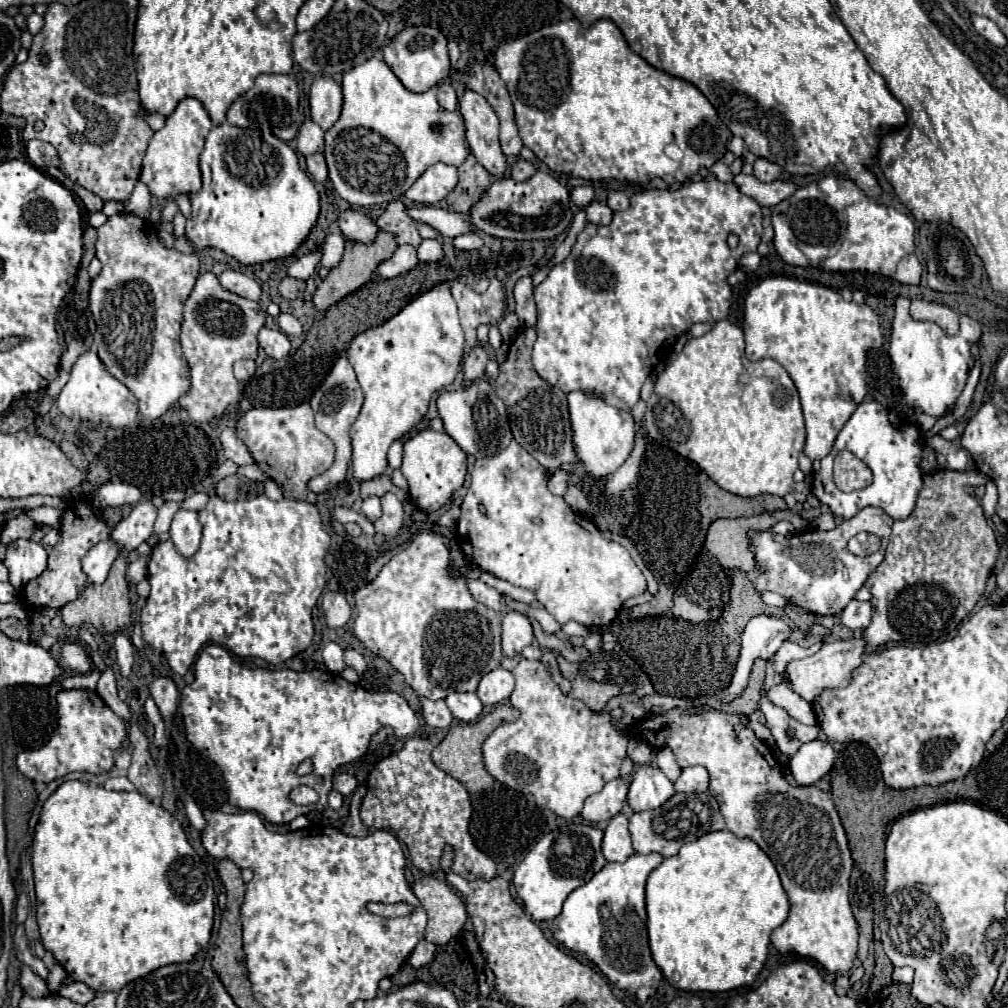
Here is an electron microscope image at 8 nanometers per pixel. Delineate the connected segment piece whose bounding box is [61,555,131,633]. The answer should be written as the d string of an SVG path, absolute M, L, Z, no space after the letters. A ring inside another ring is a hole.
M119 555L109 571L109 577L101 585L87 585L79 599L67 603L61 609L63 623L69 627L81 627L81 625L93 625L99 633L115 633L121 631L123 627L131 625L131 605L129 605L129 587L125 581L125 569L127 569L127 559L125 555Z

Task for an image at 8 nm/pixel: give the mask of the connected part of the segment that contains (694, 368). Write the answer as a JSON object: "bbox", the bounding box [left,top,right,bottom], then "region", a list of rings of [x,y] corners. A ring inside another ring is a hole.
{"bbox":[643,319,811,497],"region":[[[729,319],[717,321],[713,329],[701,337],[691,337],[681,353],[669,357],[667,369],[659,375],[655,391],[647,401],[643,423],[653,441],[695,461],[719,487],[733,495],[755,497],[759,493],[771,493],[783,497],[797,491],[797,487],[799,492],[811,493],[807,483],[797,486],[793,481],[797,459],[805,447],[805,423],[797,387],[775,359],[749,361],[745,357],[743,331]]]}

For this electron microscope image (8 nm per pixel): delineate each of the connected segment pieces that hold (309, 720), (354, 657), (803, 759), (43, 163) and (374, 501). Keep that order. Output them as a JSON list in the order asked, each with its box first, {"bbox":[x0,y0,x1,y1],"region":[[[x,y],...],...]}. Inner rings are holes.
[{"bbox":[181,645,419,823],"region":[[[207,645],[201,653],[199,653],[199,659],[195,663],[195,681],[191,685],[187,685],[183,691],[181,691],[181,713],[183,713],[183,721],[185,721],[185,729],[187,729],[187,741],[199,751],[203,753],[205,757],[209,757],[211,761],[217,763],[217,767],[221,769],[223,773],[223,779],[227,783],[227,789],[229,789],[229,803],[243,809],[243,811],[255,811],[259,815],[263,815],[269,823],[291,823],[295,817],[299,815],[305,815],[309,811],[323,811],[327,807],[327,795],[331,791],[331,779],[333,779],[333,771],[339,767],[339,765],[347,765],[351,763],[353,759],[359,759],[361,755],[365,755],[367,747],[369,747],[369,741],[371,741],[371,735],[375,735],[381,727],[391,727],[395,731],[397,737],[405,739],[405,737],[411,737],[417,733],[419,729],[419,717],[415,715],[415,711],[409,707],[409,703],[397,695],[397,693],[391,693],[391,691],[385,691],[385,693],[377,693],[377,691],[367,691],[363,689],[361,685],[357,683],[349,683],[345,681],[341,675],[333,675],[333,673],[327,673],[327,671],[319,671],[319,669],[313,669],[313,671],[291,671],[291,669],[283,669],[283,671],[265,671],[265,669],[245,669],[241,667],[237,661],[233,661],[233,657],[219,645]],[[303,759],[311,759],[315,769],[305,775],[305,777],[299,777],[295,771],[299,767],[299,763]],[[299,785],[309,785],[313,787],[317,793],[319,793],[319,801],[315,805],[309,805],[309,807],[303,807],[303,805],[295,805],[291,803],[289,799],[289,791],[299,787]]]},{"bbox":[345,649,365,675],"region":[[[345,649],[345,661],[347,661],[347,665],[349,667],[353,667],[359,675],[363,675],[363,671],[365,671],[365,659],[363,659],[363,655],[361,653],[357,653],[355,649]]]},{"bbox":[791,739,835,785],"region":[[[815,739],[805,743],[793,757],[791,757],[791,773],[799,785],[811,785],[819,781],[835,761],[835,749],[829,741]]]},{"bbox":[27,139,59,169],"region":[[[37,139],[27,143],[27,157],[39,169],[47,169],[51,165],[55,165],[55,167],[59,165],[57,151],[49,143],[43,143],[43,141],[37,141]]]},{"bbox":[363,497,383,521],"region":[[[369,497],[369,499],[365,499],[365,501],[363,501],[363,513],[365,513],[371,521],[379,519],[379,517],[383,515],[383,509],[381,509],[381,501],[379,501],[379,497]]]}]

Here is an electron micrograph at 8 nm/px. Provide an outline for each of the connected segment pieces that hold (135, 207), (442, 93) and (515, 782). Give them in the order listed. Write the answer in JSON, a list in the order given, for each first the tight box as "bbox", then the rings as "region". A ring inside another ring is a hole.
[{"bbox":[125,181,151,219],"region":[[[139,181],[133,195],[129,197],[129,201],[125,203],[125,211],[127,213],[135,213],[137,217],[149,219],[149,211],[151,211],[151,193],[147,191],[147,187]]]},{"bbox":[437,83,457,111],"region":[[[441,83],[437,87],[437,101],[443,109],[447,111],[455,111],[457,109],[457,95],[455,95],[455,89],[449,85],[449,83]]]},{"bbox":[483,659,627,819],"region":[[[521,659],[513,677],[515,689],[509,701],[519,709],[519,719],[499,725],[487,737],[483,743],[485,769],[507,787],[533,795],[539,807],[573,819],[589,795],[599,793],[607,781],[619,777],[627,737],[615,731],[609,713],[595,713],[583,701],[563,695],[541,661]]]}]

